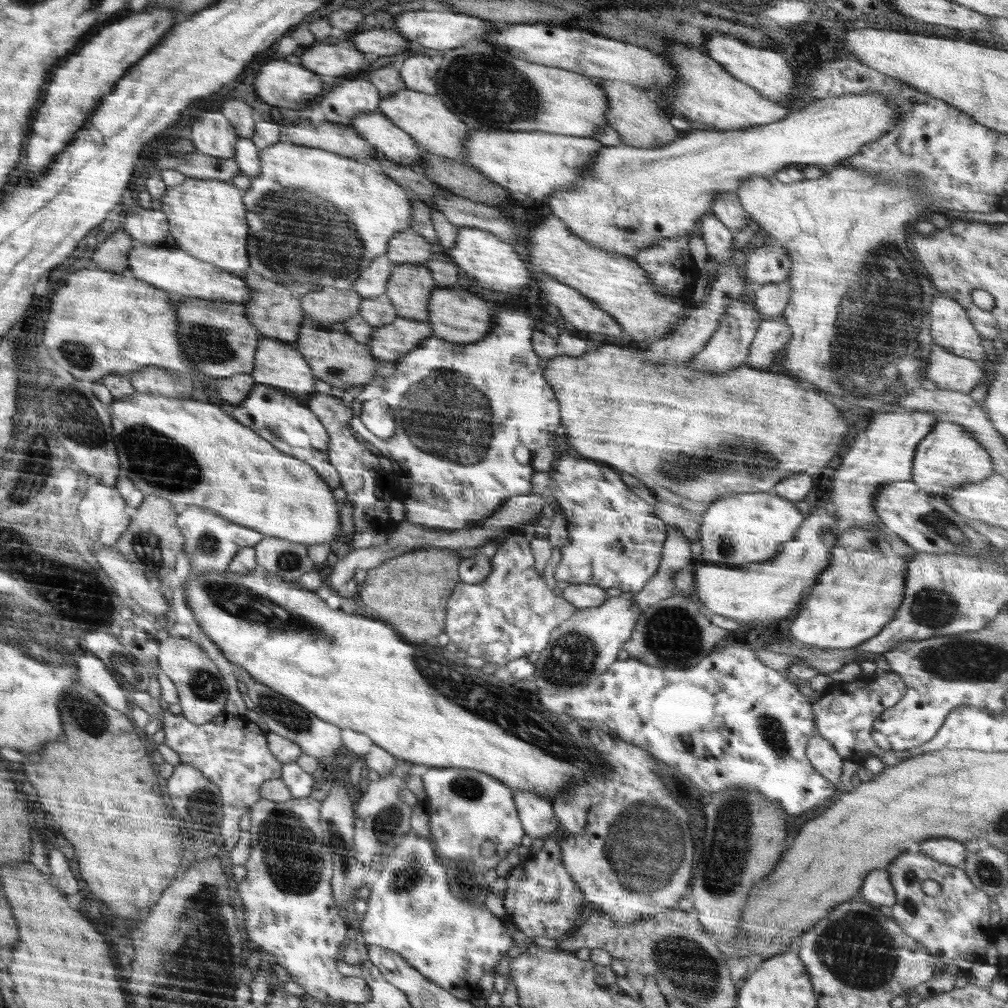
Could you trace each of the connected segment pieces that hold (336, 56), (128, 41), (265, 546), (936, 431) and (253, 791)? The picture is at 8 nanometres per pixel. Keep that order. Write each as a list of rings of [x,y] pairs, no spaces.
[[[350,42],[316,43],[307,49],[306,54],[300,57],[301,66],[308,68],[316,75],[353,78],[373,64],[368,61],[368,54],[356,49],[356,46]]]
[[[162,8],[144,10],[142,14],[134,14],[106,26],[94,36],[88,44],[80,48],[78,54],[70,56],[50,80],[43,102],[34,117],[32,140],[26,148],[26,164],[28,178],[40,178],[48,172],[54,158],[74,141],[74,136],[81,130],[89,119],[100,108],[106,96],[113,92],[117,81],[134,66],[142,63],[146,52],[170,30],[174,24],[174,16]]]
[[[264,535],[253,547],[258,568],[295,583],[300,576],[318,567],[307,556],[308,546]]]
[[[936,422],[915,451],[912,481],[928,494],[943,496],[954,490],[954,486],[982,482],[993,473],[992,460],[986,449],[963,426],[952,422]]]
[[[164,710],[163,726],[166,746],[178,753],[181,763],[198,767],[220,789],[223,821],[220,831],[222,853],[232,852],[240,836],[240,822],[250,806],[261,799],[259,790],[263,782],[281,776],[283,764],[268,748],[267,732],[247,717],[224,710],[210,722],[195,725],[181,715]]]

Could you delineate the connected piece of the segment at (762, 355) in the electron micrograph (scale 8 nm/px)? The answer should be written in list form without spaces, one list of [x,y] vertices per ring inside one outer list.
[[[783,316],[775,320],[764,318],[750,345],[746,365],[756,370],[769,370],[772,362],[776,360],[776,353],[786,349],[790,335],[792,334]]]

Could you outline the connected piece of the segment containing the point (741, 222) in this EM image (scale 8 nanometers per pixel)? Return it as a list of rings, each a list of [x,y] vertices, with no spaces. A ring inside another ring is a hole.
[[[722,192],[714,198],[711,213],[728,228],[734,228],[738,233],[749,224],[750,217],[742,207],[736,192]]]

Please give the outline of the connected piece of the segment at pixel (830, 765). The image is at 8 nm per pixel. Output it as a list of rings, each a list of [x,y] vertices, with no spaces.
[[[815,734],[808,740],[805,753],[816,772],[822,774],[830,782],[841,784],[843,758],[836,752],[833,744]]]

